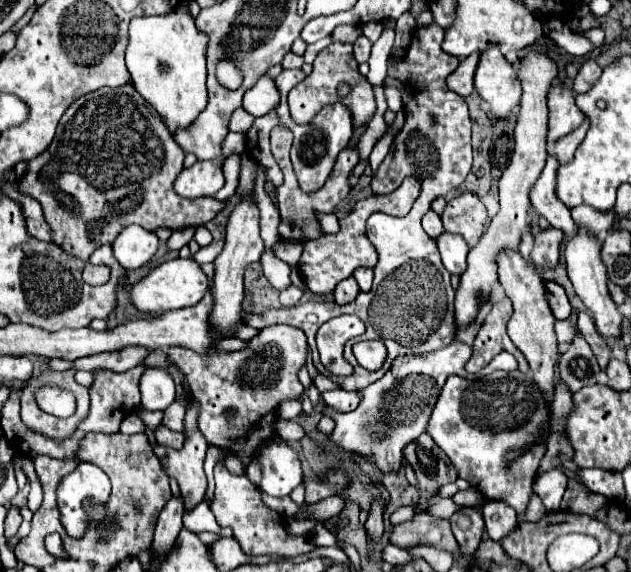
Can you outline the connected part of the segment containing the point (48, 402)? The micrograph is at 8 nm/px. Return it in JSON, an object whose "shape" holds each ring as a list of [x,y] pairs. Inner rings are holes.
{"shape":[[[43,386],[41,390],[35,392],[35,398],[37,398],[37,404],[41,410],[45,410],[53,416],[59,416],[59,418],[65,418],[65,416],[73,414],[73,410],[75,410],[73,396],[67,390]]]}

